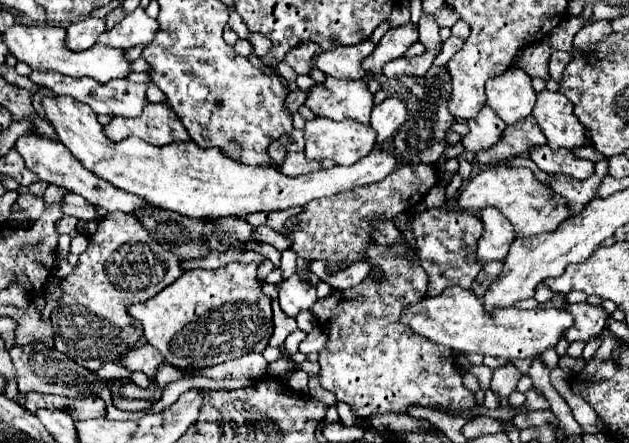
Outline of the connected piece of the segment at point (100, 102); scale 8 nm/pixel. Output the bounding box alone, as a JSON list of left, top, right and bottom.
[28,70,147,116]

